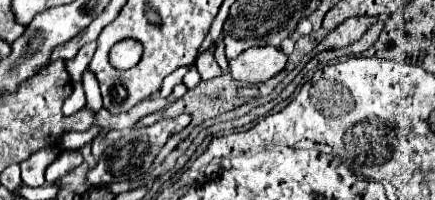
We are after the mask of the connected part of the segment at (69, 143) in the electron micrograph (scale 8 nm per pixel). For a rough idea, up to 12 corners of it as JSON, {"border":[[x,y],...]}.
{"border":[[92,125],[82,133],[64,133],[62,145],[68,149],[84,147],[98,135]]}

